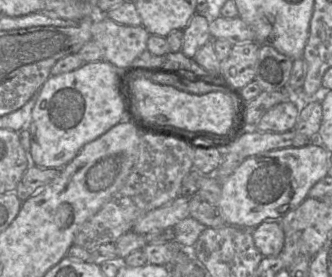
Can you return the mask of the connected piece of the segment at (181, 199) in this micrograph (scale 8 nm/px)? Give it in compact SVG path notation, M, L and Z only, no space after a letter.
M178 196L169 203L147 212L135 222L132 231L146 235L153 229L174 227L179 221L190 216L190 199L191 197Z

